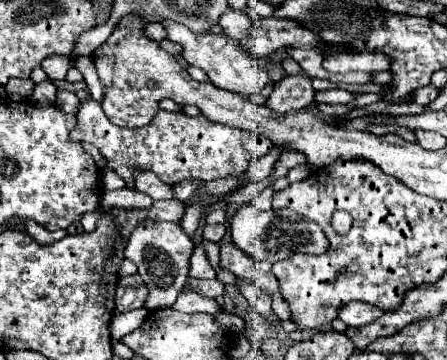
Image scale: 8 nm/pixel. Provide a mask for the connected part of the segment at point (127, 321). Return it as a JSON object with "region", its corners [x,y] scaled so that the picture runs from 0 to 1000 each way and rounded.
{"region":[[[322,853],[306,858],[306,864],[293,864],[293,869],[257,869],[253,886],[248,886],[248,903],[244,903],[248,942],[271,947],[284,925],[315,908],[315,897],[331,881],[327,869],[331,864]]]}

